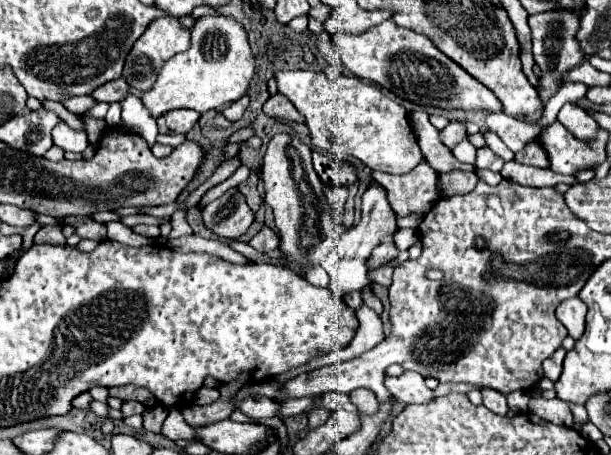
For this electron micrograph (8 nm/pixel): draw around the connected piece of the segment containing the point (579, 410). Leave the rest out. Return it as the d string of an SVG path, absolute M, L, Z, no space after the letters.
M567 402L571 412L575 416L574 429L580 431L585 422L589 420L587 411L583 405Z

